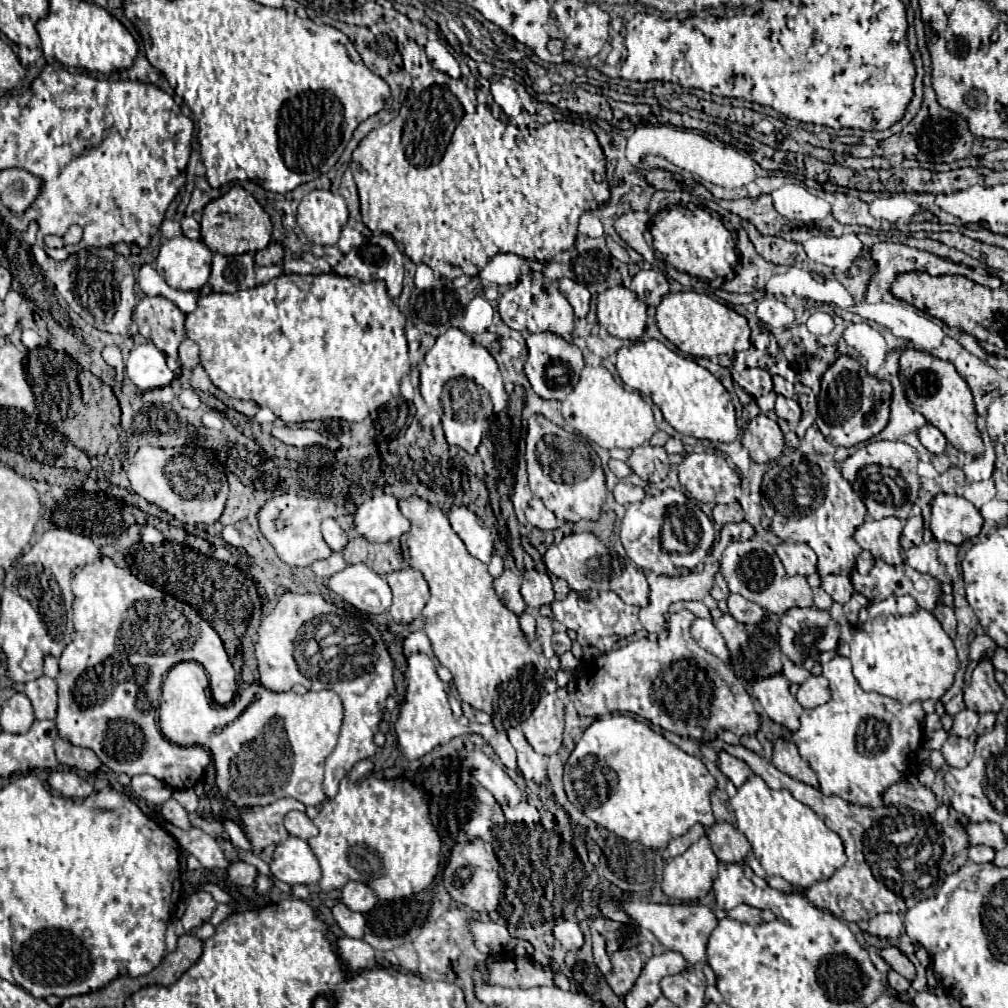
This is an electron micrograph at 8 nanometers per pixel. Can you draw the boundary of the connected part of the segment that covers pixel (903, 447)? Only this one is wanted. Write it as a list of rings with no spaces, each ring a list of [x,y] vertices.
[[[869,441],[857,447],[853,455],[849,455],[843,463],[839,463],[841,475],[851,484],[857,480],[857,471],[865,465],[881,465],[881,467],[893,467],[902,473],[905,482],[910,485],[910,497],[917,496],[921,483],[917,474],[919,457],[913,447],[909,447],[903,441]]]

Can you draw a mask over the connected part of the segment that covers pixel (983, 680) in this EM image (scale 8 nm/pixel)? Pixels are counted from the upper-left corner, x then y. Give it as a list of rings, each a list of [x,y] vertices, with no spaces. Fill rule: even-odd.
[[[981,661],[975,671],[969,687],[963,689],[963,701],[965,707],[975,711],[975,713],[985,713],[985,711],[999,711],[1001,703],[1005,701],[1005,693],[997,685],[993,677],[993,665],[991,661]]]

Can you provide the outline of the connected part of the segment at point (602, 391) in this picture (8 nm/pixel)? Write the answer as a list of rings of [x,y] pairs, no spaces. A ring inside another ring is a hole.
[[[587,365],[583,369],[575,389],[567,395],[565,401],[561,401],[561,415],[567,425],[573,427],[581,437],[597,443],[603,449],[619,447],[631,451],[649,443],[657,431],[651,407],[643,401],[643,397],[623,389],[605,367]]]

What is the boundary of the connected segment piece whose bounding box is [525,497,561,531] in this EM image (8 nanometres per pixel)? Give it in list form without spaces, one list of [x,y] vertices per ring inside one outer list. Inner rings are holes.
[[[533,497],[531,501],[529,501],[529,505],[527,505],[527,509],[525,509],[525,517],[527,517],[527,521],[533,525],[533,527],[537,527],[537,529],[541,529],[541,531],[553,531],[553,529],[557,529],[561,523],[557,521],[557,517],[541,503],[541,499],[537,499],[537,497]]]

